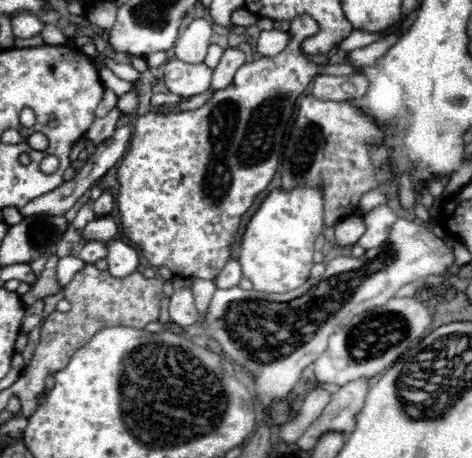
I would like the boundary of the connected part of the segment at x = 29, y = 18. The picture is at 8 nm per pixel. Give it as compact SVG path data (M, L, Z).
M18 13L12 17L12 29L14 29L14 35L16 37L22 37L22 39L30 39L34 35L40 33L42 29L42 21L32 15L32 13Z

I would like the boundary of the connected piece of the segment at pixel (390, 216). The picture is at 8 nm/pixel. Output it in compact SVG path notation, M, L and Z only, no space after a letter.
M378 205L372 211L368 211L364 215L364 225L366 231L364 235L358 239L358 245L362 245L364 249L372 249L372 247L380 247L388 235L390 235L390 227L396 221L396 211L390 209L388 205Z

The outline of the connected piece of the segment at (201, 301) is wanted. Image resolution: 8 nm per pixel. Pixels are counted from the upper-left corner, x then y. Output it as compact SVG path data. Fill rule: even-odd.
M194 279L192 283L192 293L196 299L196 307L200 311L200 315L204 315L208 311L208 301L212 299L212 293L216 291L214 281L206 281L206 279Z

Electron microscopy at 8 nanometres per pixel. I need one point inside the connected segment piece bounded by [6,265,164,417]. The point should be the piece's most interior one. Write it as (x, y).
(98, 300)

